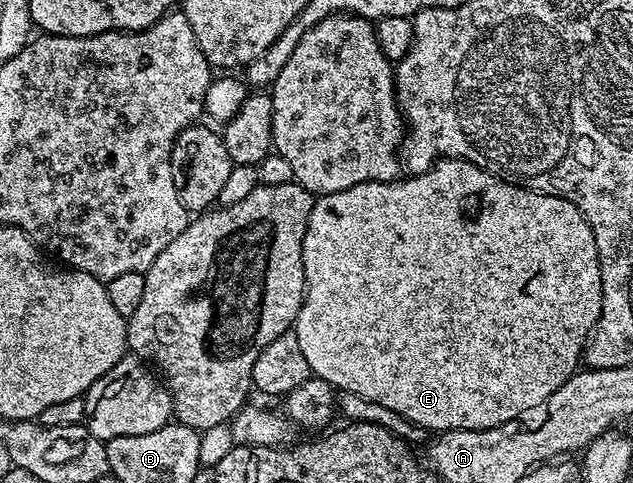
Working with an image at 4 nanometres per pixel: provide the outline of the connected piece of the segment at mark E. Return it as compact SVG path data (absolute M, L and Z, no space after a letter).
M440 158L429 168L411 173L409 176L411 178L402 176L393 182L361 182L344 192L332 192L315 197L314 207L308 216L308 228L304 232L302 241L306 295L294 321L292 333L296 336L296 340L300 340L300 348L304 351L304 360L308 360L311 375L322 378L329 386L334 387L335 391L355 393L364 400L376 401L377 404L382 404L384 407L392 409L393 412L400 413L412 424L423 426L429 432L496 428L500 424L520 416L520 412L528 412L528 408L536 408L536 404L548 400L548 396L552 396L552 392L556 392L556 388L560 388L560 384L564 384L579 369L584 358L587 341L602 315L602 273L596 252L596 236L592 232L588 220L584 220L584 216L576 208L576 204L558 198L554 194L544 194L536 190L527 190L524 186L515 186L514 183L506 182L504 179L496 177L495 174L489 174L487 170L476 164L465 162L463 158Z

